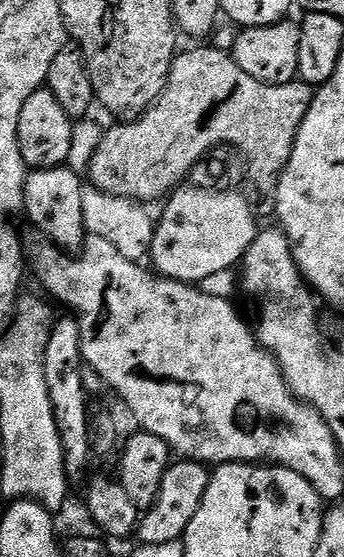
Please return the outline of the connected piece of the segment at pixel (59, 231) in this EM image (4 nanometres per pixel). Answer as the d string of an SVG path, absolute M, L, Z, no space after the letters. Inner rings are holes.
M61 166L58 168L38 168L27 173L24 186L24 206L23 215L28 215L28 220L33 224L37 233L43 234L63 248L69 254L76 254L83 249L86 239L86 229L84 227L84 215L82 214L82 194L86 184L81 173L75 172L73 168Z

